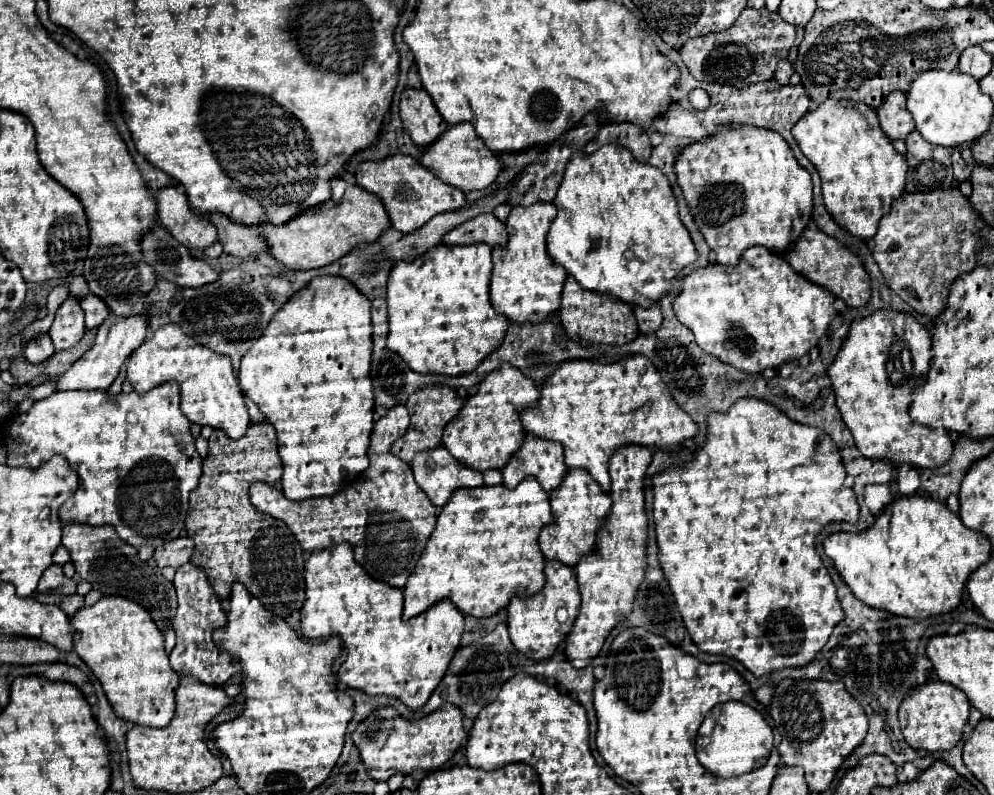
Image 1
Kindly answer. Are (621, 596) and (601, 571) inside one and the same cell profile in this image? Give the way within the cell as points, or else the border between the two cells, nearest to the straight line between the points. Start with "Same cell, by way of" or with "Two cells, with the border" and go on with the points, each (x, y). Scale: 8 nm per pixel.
Same cell, by way of (618, 585)

